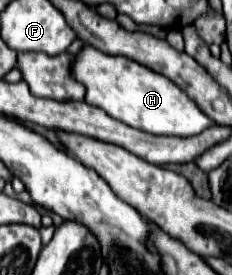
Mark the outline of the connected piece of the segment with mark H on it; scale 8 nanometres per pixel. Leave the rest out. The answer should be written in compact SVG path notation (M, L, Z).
M84 46L78 52L72 72L86 86L88 104L100 106L112 118L148 134L190 138L216 124L212 118L206 118L200 106L196 106L196 102L192 102L184 90L176 88L174 82L168 82L168 78L162 74L154 74L146 66L138 66L138 62L132 62L128 58L100 54L100 50L92 46Z

